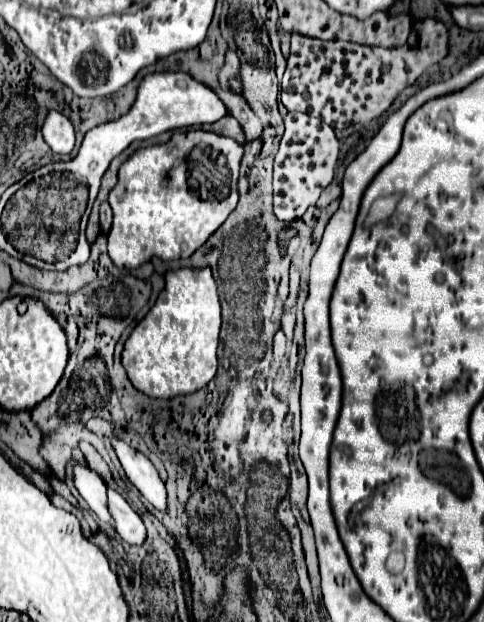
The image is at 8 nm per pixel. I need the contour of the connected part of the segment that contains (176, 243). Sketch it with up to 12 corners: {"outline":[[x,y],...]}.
{"outline":[[242,144],[136,150],[110,190],[120,270],[190,258],[238,202]]}

